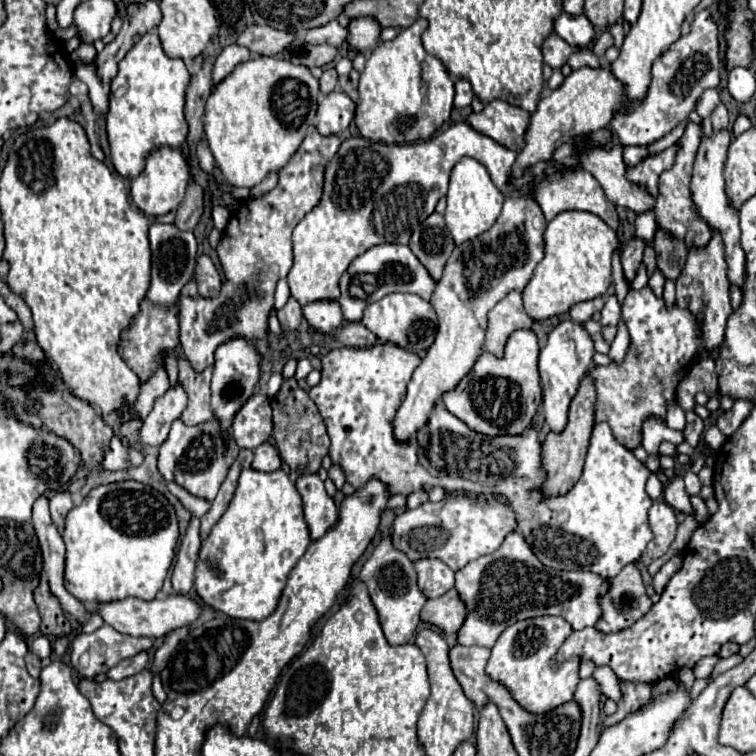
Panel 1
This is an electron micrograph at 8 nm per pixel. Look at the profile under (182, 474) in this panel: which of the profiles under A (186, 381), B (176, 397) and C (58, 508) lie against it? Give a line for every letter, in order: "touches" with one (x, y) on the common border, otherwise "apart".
A: touches (195, 424)
B: touches (168, 431)
C: apart

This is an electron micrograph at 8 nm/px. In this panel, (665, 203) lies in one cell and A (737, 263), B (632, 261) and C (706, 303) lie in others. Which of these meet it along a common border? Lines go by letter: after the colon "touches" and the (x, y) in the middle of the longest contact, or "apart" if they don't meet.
A: touches (691, 192)
B: apart
C: touches (702, 246)

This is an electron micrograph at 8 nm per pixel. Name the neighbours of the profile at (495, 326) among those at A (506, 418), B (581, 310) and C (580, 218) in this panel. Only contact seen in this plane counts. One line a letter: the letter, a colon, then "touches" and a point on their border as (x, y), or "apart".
A: touches (506, 343)
B: apart
C: touches (525, 310)

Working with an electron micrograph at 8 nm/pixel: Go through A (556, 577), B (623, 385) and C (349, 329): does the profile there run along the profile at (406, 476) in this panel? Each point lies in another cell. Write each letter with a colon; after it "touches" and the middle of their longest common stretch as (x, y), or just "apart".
A: touches (556, 568)
B: touches (614, 435)
C: touches (360, 347)

